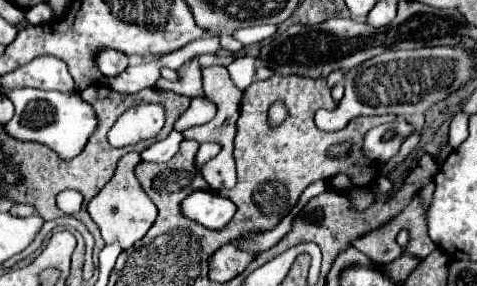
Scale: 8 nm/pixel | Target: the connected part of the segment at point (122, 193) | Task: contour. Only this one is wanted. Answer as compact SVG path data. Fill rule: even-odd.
M128 152L124 158L120 158L112 180L88 202L88 212L90 212L92 220L98 224L104 242L106 244L116 242L124 250L128 246L132 246L134 242L138 242L140 238L144 238L144 234L150 230L150 226L154 224L156 214L158 214L154 202L144 194L144 190L140 188L136 176L134 176L136 162L140 162L138 152Z

